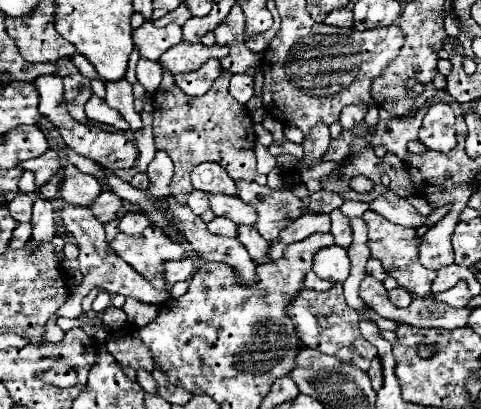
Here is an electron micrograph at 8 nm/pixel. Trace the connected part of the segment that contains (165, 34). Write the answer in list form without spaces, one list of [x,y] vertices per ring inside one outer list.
[[[145,21],[141,27],[133,29],[133,43],[139,49],[141,57],[157,61],[169,47],[181,43],[181,27],[167,25],[157,29],[151,21]]]

